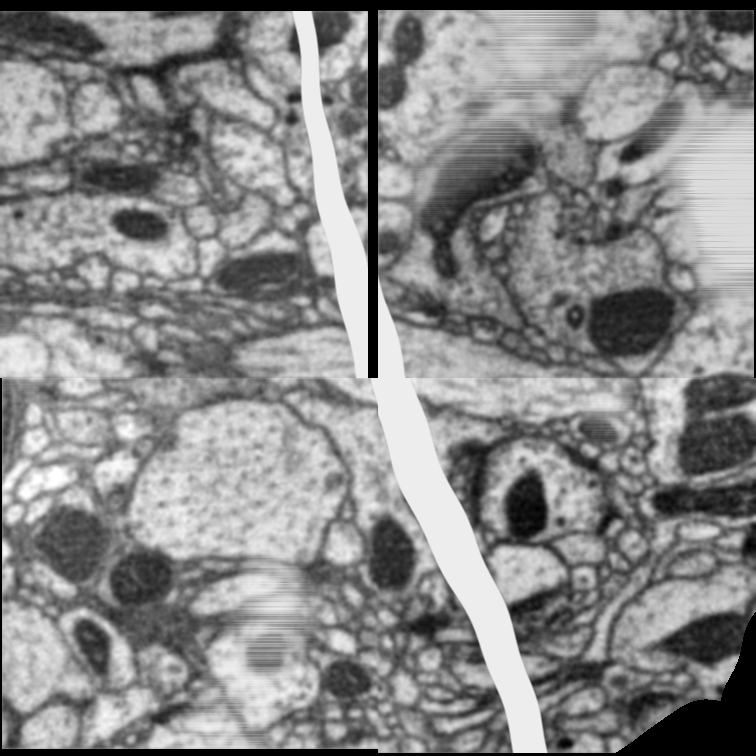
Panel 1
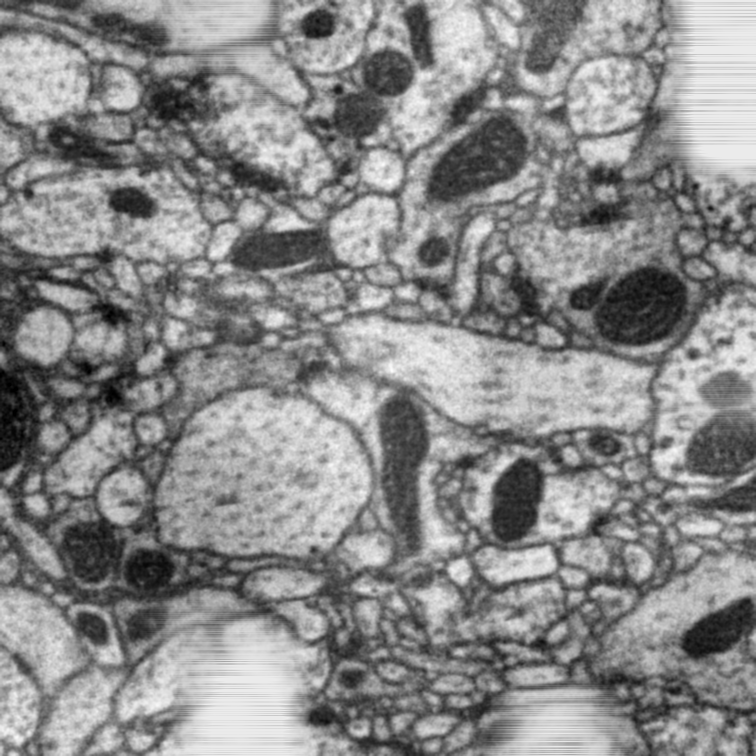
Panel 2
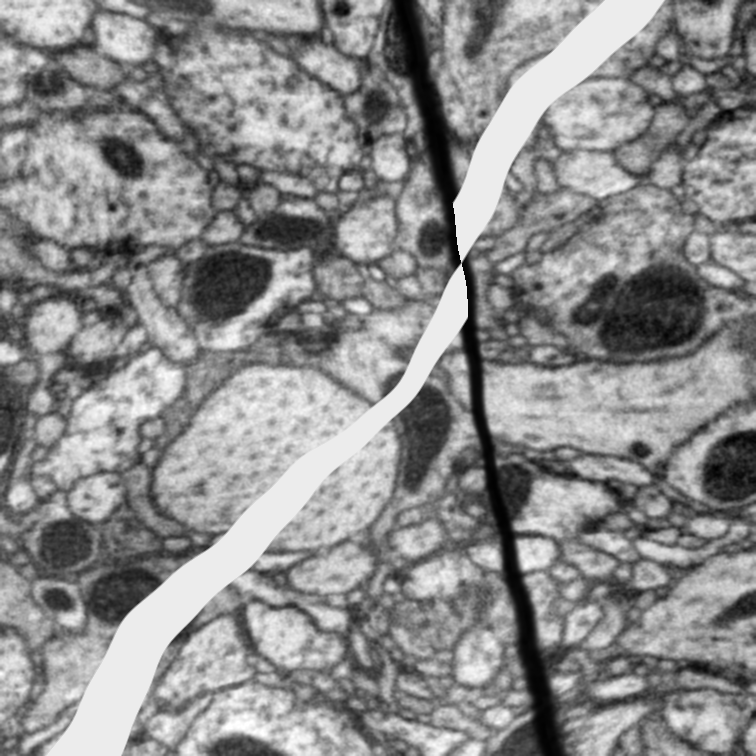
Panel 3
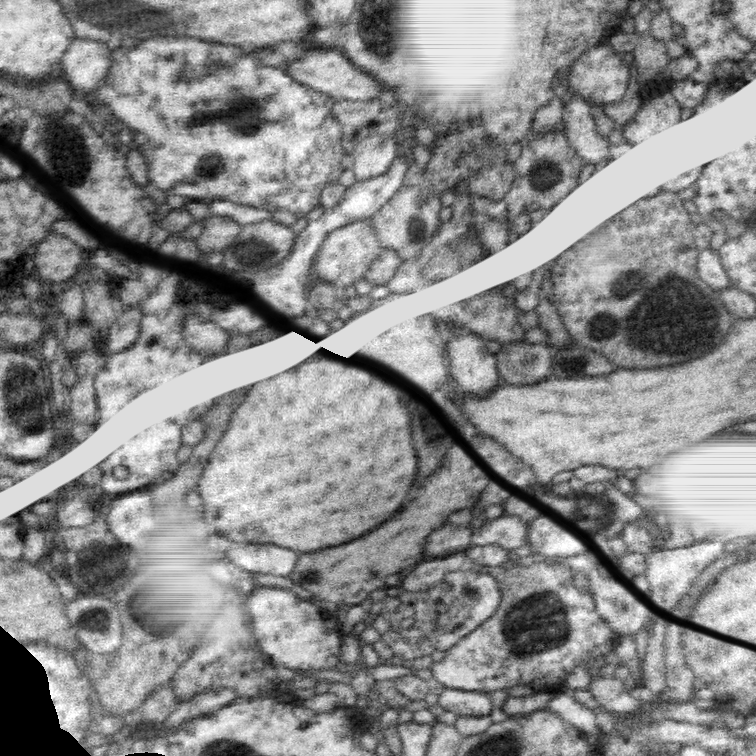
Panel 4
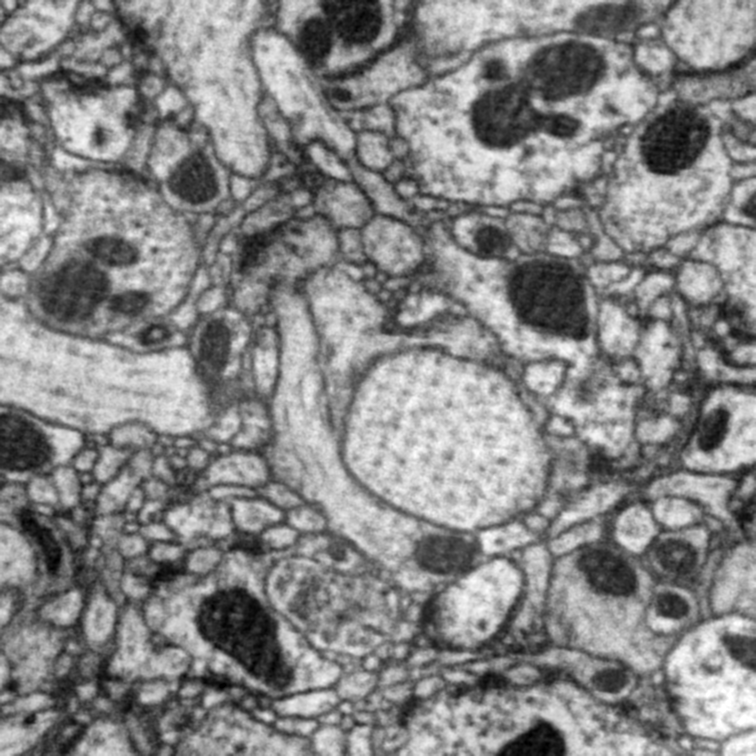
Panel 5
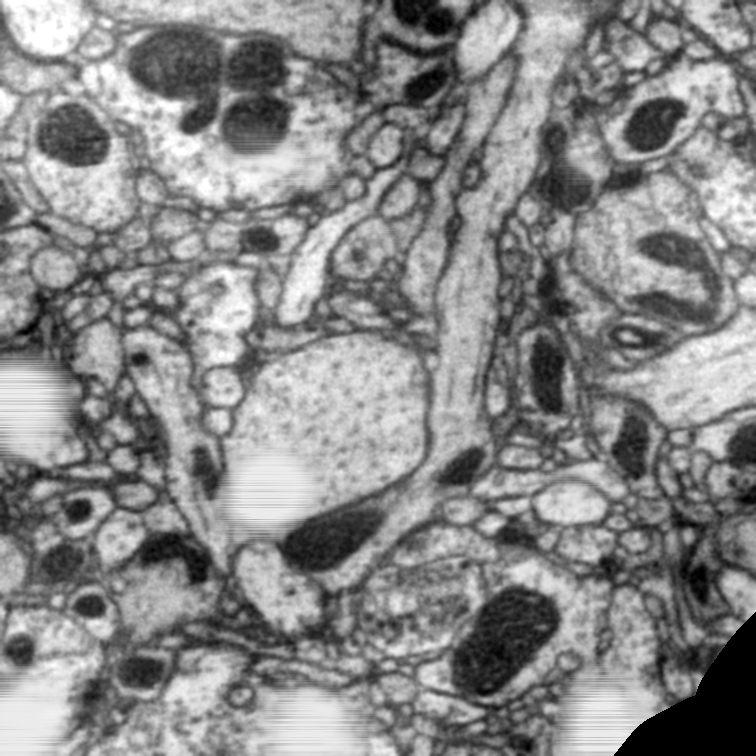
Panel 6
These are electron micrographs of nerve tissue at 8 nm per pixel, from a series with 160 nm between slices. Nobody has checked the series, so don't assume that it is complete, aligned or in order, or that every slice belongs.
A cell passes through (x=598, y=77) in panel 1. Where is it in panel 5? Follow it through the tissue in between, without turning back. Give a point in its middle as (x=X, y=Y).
(x=94, y=123)

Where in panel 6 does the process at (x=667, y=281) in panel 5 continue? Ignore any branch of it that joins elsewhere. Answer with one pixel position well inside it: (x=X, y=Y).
(x=119, y=283)

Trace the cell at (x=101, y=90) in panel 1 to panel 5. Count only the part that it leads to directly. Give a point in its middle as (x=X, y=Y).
(x=654, y=56)

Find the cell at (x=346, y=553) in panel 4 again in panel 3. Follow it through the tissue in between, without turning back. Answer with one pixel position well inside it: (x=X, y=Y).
(x=345, y=568)

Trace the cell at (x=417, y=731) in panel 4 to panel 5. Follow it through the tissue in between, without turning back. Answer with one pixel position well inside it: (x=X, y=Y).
(x=360, y=752)

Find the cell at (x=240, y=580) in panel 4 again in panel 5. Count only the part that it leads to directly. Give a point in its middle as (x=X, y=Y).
(x=581, y=535)

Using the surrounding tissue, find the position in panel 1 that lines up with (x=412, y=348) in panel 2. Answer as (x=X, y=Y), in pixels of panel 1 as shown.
(x=429, y=352)

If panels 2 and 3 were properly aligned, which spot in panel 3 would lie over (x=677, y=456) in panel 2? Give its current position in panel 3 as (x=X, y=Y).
(x=687, y=481)

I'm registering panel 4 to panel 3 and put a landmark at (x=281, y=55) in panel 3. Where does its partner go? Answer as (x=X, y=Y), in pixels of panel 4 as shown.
(x=238, y=66)

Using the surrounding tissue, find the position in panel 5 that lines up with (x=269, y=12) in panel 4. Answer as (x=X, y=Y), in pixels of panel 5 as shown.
(x=481, y=12)

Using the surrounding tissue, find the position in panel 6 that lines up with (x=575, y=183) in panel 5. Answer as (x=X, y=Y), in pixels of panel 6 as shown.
(x=180, y=183)

